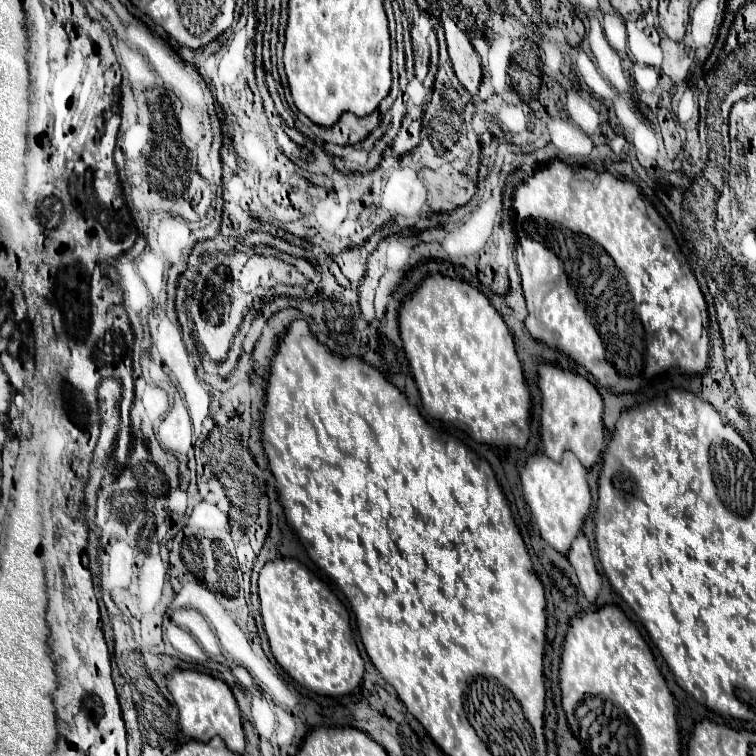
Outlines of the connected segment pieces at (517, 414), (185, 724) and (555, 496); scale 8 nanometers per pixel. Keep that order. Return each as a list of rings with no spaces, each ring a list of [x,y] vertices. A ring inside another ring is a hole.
[[[443,274],[427,276],[401,306],[399,332],[429,416],[465,424],[475,442],[525,448],[531,398],[521,362],[509,328],[477,288]]]
[[[175,670],[167,678],[167,690],[179,708],[179,726],[185,736],[199,742],[209,742],[213,736],[221,736],[231,752],[243,754],[245,734],[241,726],[241,716],[237,702],[225,682],[195,670]]]
[[[569,450],[563,454],[561,462],[553,462],[545,454],[533,454],[519,468],[519,480],[525,504],[531,510],[541,538],[547,544],[551,544],[557,552],[567,554],[573,538],[581,532],[583,518],[587,516],[591,506],[587,470],[581,466],[575,454],[569,454]]]

